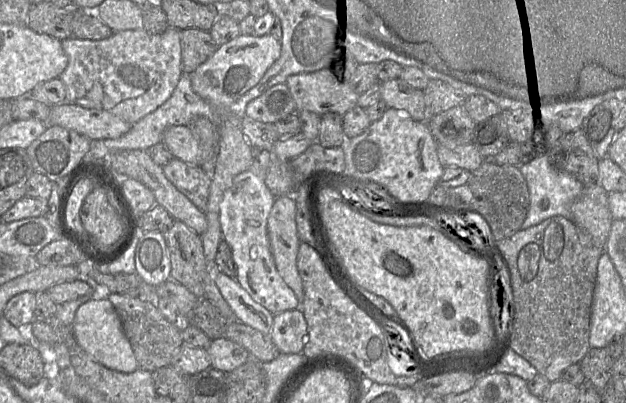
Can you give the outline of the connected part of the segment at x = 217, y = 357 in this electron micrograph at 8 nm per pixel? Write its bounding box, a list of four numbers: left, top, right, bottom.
[206,336,250,373]

